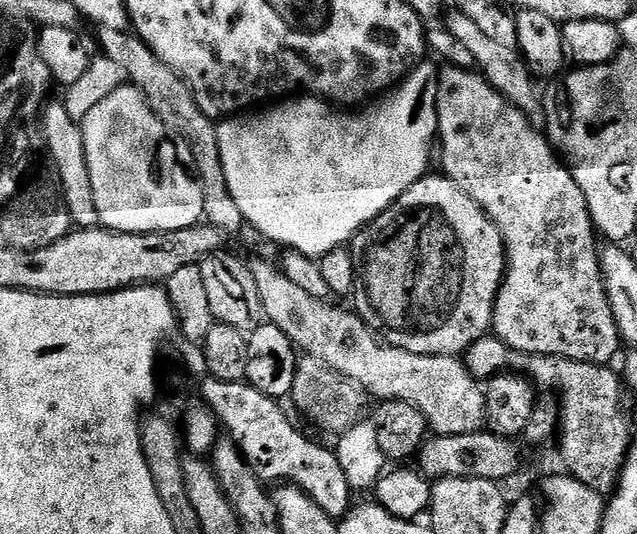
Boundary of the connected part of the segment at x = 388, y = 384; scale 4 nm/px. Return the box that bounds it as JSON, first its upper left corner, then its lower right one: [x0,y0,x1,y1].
[251,259,485,435]

